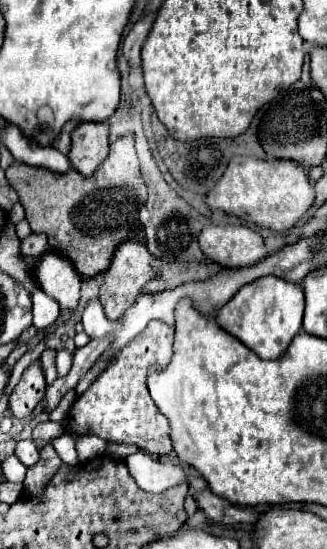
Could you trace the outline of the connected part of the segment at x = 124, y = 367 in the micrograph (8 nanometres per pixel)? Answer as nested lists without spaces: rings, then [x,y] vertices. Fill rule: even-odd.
[[[150,321],[138,337],[134,337],[100,373],[100,377],[76,399],[64,425],[76,435],[98,435],[108,443],[136,445],[152,455],[168,455],[174,451],[170,439],[170,421],[158,411],[148,389],[146,377],[152,367],[164,369],[170,363],[174,345],[174,327],[162,321]]]

